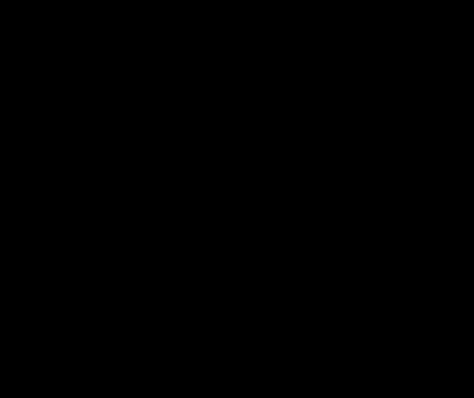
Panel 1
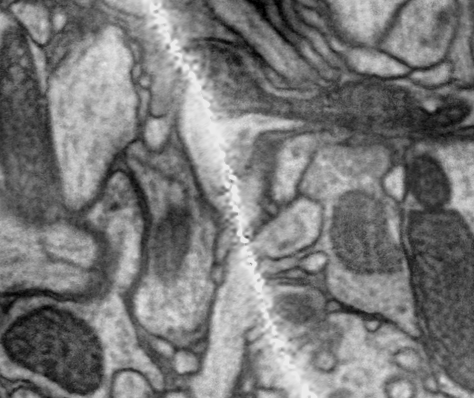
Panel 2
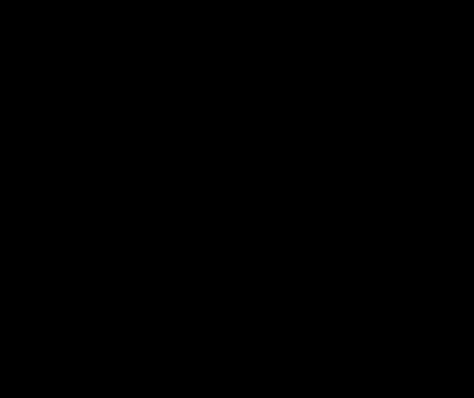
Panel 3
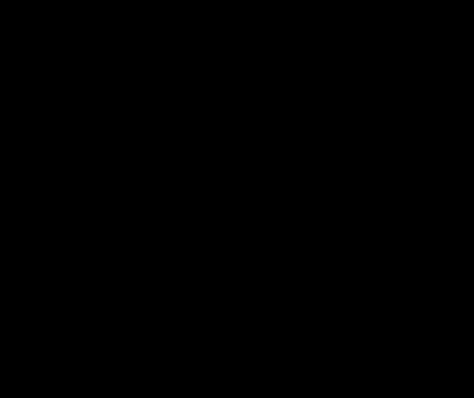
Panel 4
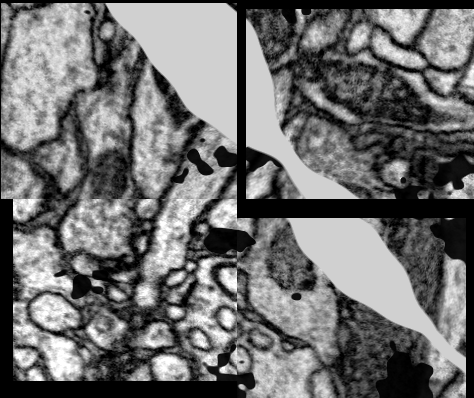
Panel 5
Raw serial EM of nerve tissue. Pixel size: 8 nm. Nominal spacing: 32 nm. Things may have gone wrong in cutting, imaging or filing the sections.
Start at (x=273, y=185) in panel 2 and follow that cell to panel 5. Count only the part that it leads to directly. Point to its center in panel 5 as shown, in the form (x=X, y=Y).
(x=258, y=184)

